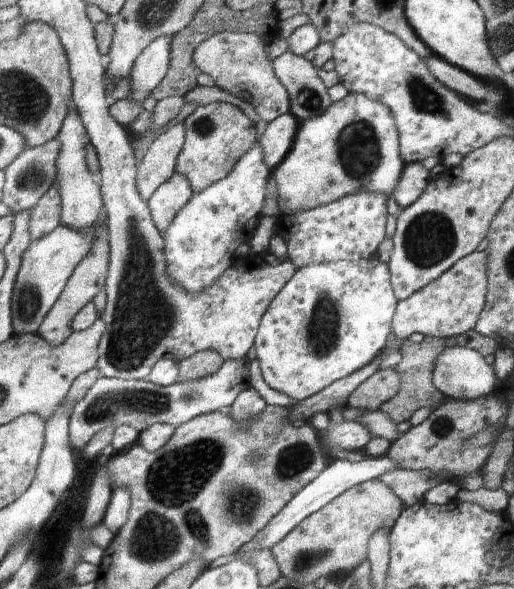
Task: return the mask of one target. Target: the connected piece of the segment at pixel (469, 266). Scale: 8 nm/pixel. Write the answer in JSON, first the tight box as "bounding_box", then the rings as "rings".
{"bounding_box":[393,251,486,340],"rings":[[[474,251],[428,286],[402,300],[394,316],[393,332],[398,340],[410,338],[414,332],[434,338],[448,338],[474,331],[478,317],[486,304],[486,252]]]}

